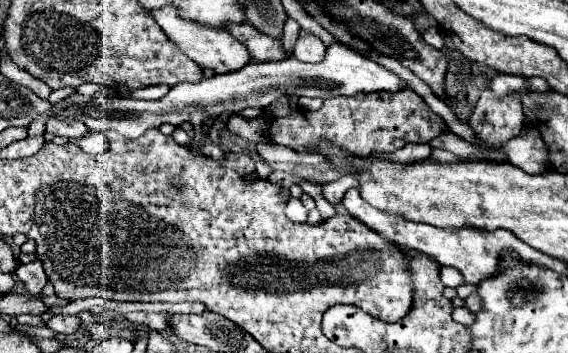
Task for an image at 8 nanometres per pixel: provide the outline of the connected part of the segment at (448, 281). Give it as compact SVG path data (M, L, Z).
M441 267L440 279L445 287L453 289L464 281L461 273L453 267Z

